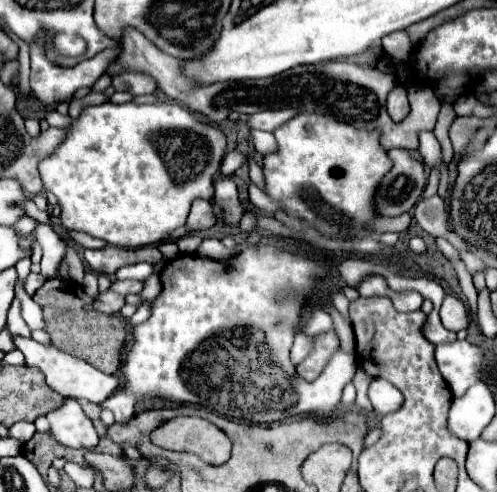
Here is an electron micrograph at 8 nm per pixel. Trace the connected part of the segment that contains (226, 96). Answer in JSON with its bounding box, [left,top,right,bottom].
[108,30,440,150]

